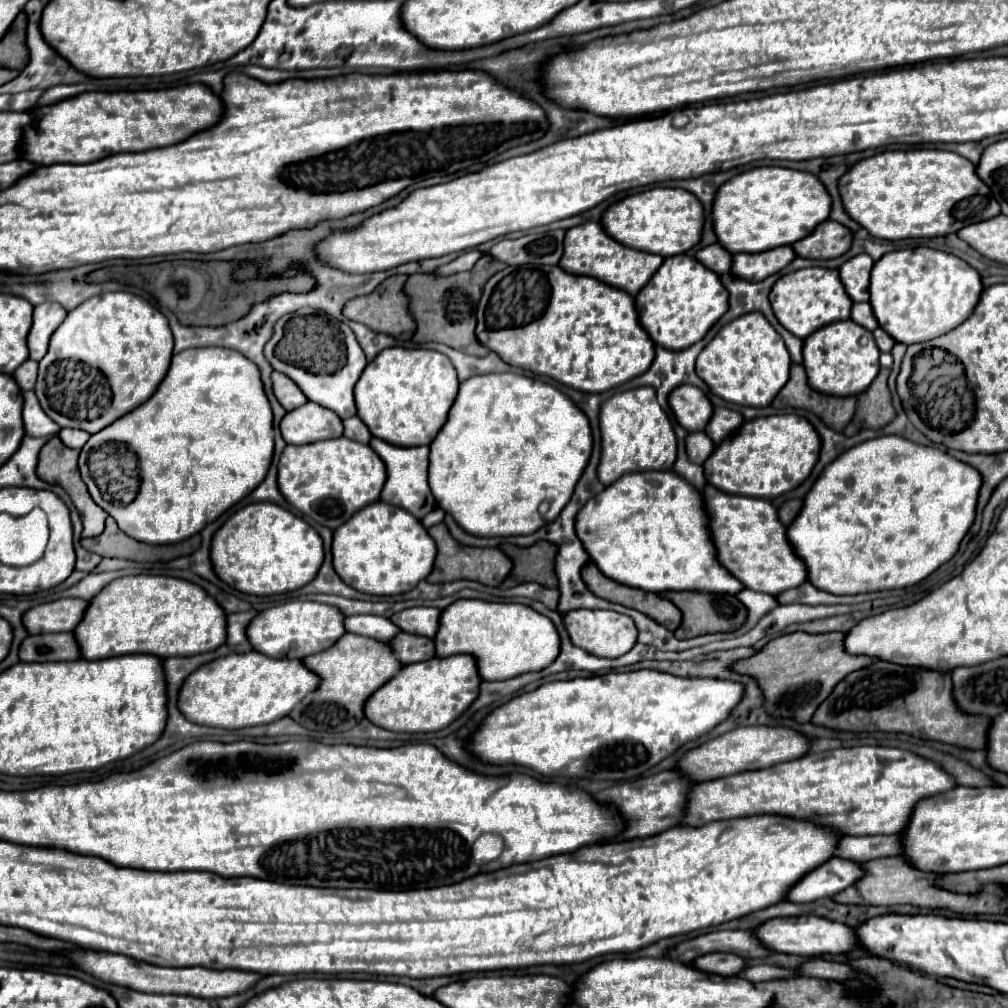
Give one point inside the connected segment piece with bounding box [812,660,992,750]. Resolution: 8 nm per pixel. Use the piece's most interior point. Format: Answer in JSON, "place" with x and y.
{"place":[883,696]}

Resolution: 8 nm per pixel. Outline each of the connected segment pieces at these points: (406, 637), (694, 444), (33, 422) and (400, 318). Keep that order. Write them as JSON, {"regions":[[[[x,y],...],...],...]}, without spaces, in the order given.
{"regions":[[[[400,632],[392,642],[388,642],[392,650],[396,650],[396,656],[404,664],[414,664],[414,662],[424,662],[436,656],[436,646],[432,638],[416,636],[416,634],[404,634]]],[[[694,432],[694,434],[688,434],[686,438],[686,450],[688,450],[688,458],[694,462],[694,464],[704,464],[710,454],[714,452],[714,442],[704,434],[704,432]]],[[[34,390],[24,392],[24,430],[28,436],[54,436],[60,432],[60,426],[44,414]]],[[[390,276],[390,278],[386,278],[372,294],[356,296],[356,298],[348,300],[342,314],[348,320],[366,324],[372,332],[382,332],[382,334],[388,334],[392,338],[400,338],[402,342],[410,340],[414,336],[414,332],[416,332],[416,324],[414,324],[414,320],[412,320],[412,316],[408,312],[408,298],[402,292],[402,286],[404,286],[406,278],[408,276]]]]}

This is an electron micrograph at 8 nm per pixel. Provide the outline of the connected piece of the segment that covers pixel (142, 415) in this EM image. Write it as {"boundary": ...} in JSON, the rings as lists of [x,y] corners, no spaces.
{"boundary":[[[228,348],[182,350],[180,354],[172,356],[166,378],[148,402],[96,432],[86,442],[122,442],[136,452],[142,478],[136,498],[128,506],[106,506],[104,494],[98,494],[96,480],[88,480],[88,474],[84,474],[84,482],[88,484],[96,504],[102,506],[130,538],[146,544],[182,542],[200,532],[206,524],[214,522],[228,508],[238,504],[266,478],[274,454],[272,418],[272,406],[266,398],[260,370],[252,360]]]}

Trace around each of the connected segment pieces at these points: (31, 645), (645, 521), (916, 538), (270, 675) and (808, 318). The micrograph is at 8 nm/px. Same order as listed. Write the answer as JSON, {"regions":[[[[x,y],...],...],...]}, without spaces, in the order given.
{"regions":[[[[74,632],[28,636],[20,646],[22,662],[60,662],[82,658]]],[[[632,472],[624,474],[596,498],[588,500],[576,518],[576,534],[588,550],[590,558],[608,574],[608,578],[624,578],[626,586],[640,588],[644,592],[666,590],[698,590],[738,594],[744,584],[732,578],[720,562],[716,562],[716,546],[712,546],[712,534],[708,534],[708,510],[704,508],[704,494],[676,472]]],[[[880,436],[852,446],[824,468],[804,498],[800,518],[788,526],[788,540],[808,566],[808,580],[830,594],[862,594],[912,586],[948,562],[976,520],[982,478],[978,470],[950,454],[910,442],[902,436]]],[[[260,652],[230,654],[200,666],[180,690],[180,708],[190,722],[226,730],[276,722],[288,716],[296,704],[320,686],[320,678],[300,660],[270,658]]],[[[802,268],[784,274],[772,286],[770,304],[778,322],[798,338],[806,338],[808,334],[830,322],[850,318],[850,308],[852,308],[852,300],[848,298],[840,282],[838,270],[828,270],[828,268]]]]}

